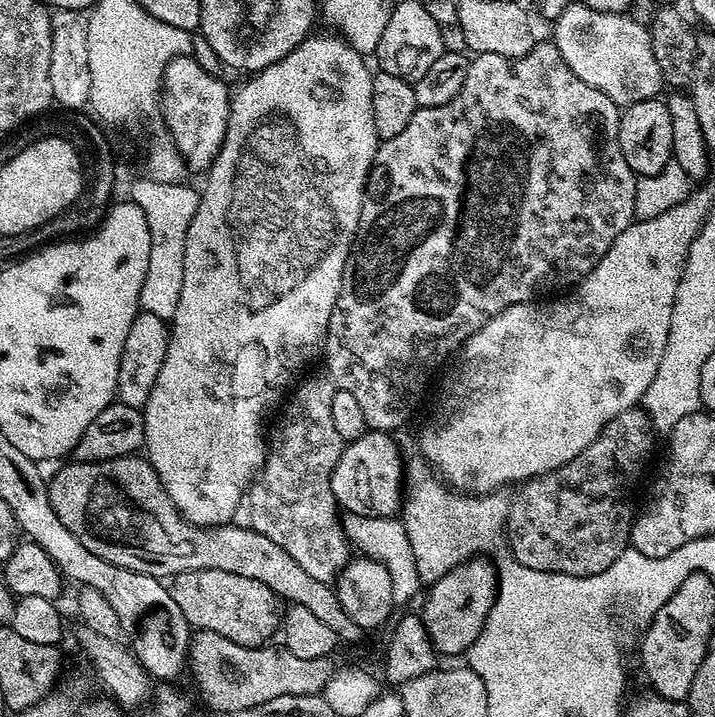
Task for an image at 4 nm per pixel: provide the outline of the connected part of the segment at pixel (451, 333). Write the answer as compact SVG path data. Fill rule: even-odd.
M537 43L525 56L520 56L516 60L511 60L509 56L503 56L502 54L473 55L468 61L466 82L462 82L462 90L458 90L458 94L453 100L446 102L446 106L417 108L416 113L410 118L410 122L406 122L406 130L402 130L402 134L394 134L394 138L383 141L383 143L377 147L376 160L372 164L372 169L368 172L367 182L364 183L364 201L362 202L362 210L360 211L360 221L357 224L356 239L352 241L351 249L346 258L346 266L344 267L342 282L340 283L340 293L336 299L334 310L330 314L328 333L324 336L324 343L322 345L324 364L328 367L325 368L326 375L336 383L337 388L347 390L349 394L357 400L358 407L361 408L362 414L366 417L369 429L389 434L403 429L406 425L404 423L411 418L412 411L419 406L420 399L423 398L424 391L428 388L428 379L431 378L432 371L434 371L444 359L447 361L468 337L472 336L487 320L494 318L502 310L506 310L515 304L529 303L529 301L535 297L532 295L534 295L539 288L544 292L552 292L555 288L564 288L560 290L568 290L579 284L581 280L585 280L594 270L594 266L598 266L598 262L604 257L606 250L610 250L610 246L614 246L618 234L622 234L622 230L629 228L637 219L636 207L634 206L634 194L636 193L638 177L635 172L630 170L630 166L626 166L626 158L622 158L622 146L618 142L618 126L620 125L621 109L613 100L606 98L606 94L602 94L602 90L594 90L594 86L588 86L586 82L582 82L582 78L578 78L578 74L574 74L574 70L570 70L570 66L566 66L566 62L562 58L560 51L556 49L555 43L547 43L548 44Z

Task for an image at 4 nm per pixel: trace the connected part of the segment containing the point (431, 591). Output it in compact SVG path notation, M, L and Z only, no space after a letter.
M468 558L451 568L427 589L422 619L432 645L441 657L467 653L468 647L480 636L486 618L496 601L498 573L491 563L481 558Z

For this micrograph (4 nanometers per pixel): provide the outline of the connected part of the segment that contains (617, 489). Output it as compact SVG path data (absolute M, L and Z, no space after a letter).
M640 406L630 408L614 417L612 421L601 430L598 434L598 438L594 442L590 442L590 446L586 446L586 450L582 450L577 454L570 463L563 464L560 468L554 468L551 472L547 472L541 476L535 476L532 480L523 481L518 488L520 493L518 493L517 496L513 495L511 497L506 521L506 544L513 558L530 570L557 572L558 574L566 574L567 576L593 576L602 570L606 570L606 566L610 566L610 562L614 562L618 558L618 554L622 554L629 547L632 534L632 521L634 519L632 495L635 494L636 483L639 482L640 475L643 474L644 467L647 466L648 459L652 456L652 436L654 437L654 429L647 412Z

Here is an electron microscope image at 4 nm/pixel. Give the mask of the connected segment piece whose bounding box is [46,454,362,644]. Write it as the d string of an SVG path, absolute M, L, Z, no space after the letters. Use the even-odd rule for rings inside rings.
M133 454L131 456L119 456L118 458L110 458L109 460L76 460L71 462L65 468L60 468L52 476L52 481L47 481L47 490L51 506L54 512L58 514L59 521L66 529L70 530L71 534L81 542L82 546L86 546L89 557L100 560L105 560L113 569L124 569L128 572L133 572L137 576L154 576L157 578L175 578L179 572L201 572L202 570L222 570L230 574L242 574L242 578L254 578L258 582L262 582L266 586L270 586L270 590L274 590L274 594L280 597L281 601L287 602L289 605L298 604L306 606L308 610L313 611L317 618L322 622L326 622L326 626L330 626L330 630L334 630L337 641L344 642L349 640L350 643L356 644L362 636L362 629L352 621L351 618L342 610L342 606L336 598L336 594L331 583L319 580L318 578L310 578L310 574L306 574L306 570L302 570L294 558L290 558L290 554L286 554L286 550L282 550L282 546L270 542L270 538L266 538L262 534L255 532L251 526L244 528L232 528L233 526L224 526L219 530L202 530L201 525L191 524L185 516L180 515L168 500L167 494L164 493L164 487L160 485L156 471L150 467L147 459L143 455Z

